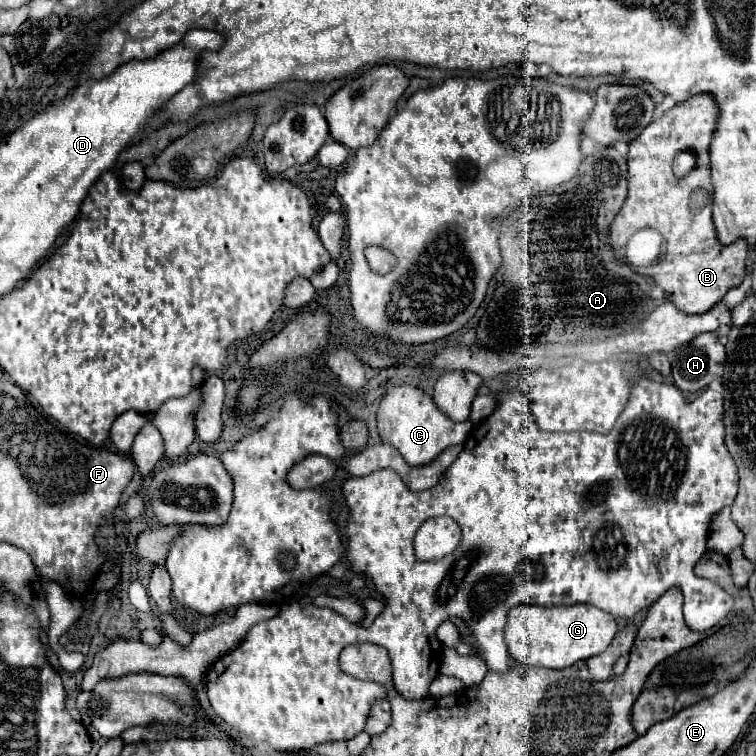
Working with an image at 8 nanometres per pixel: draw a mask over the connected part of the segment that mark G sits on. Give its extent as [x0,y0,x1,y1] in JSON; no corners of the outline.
[506,605,618,669]

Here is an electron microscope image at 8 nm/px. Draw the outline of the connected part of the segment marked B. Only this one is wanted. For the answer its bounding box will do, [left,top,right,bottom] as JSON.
[610,95,746,315]

